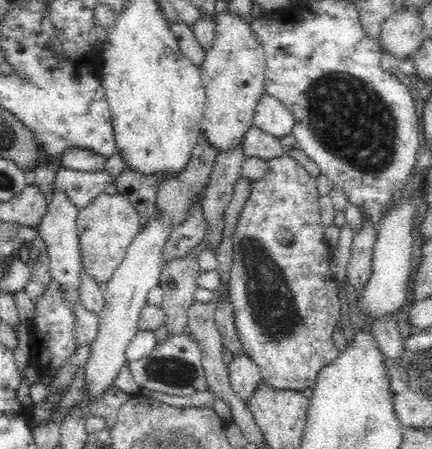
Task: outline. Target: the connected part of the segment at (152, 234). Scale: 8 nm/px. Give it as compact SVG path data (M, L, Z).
M156 209L149 221L146 221L136 233L129 244L126 256L108 280L108 285L102 290L105 306L98 314L98 334L96 340L90 344L90 358L86 362L86 376L89 378L91 393L87 399L76 404L80 405L84 412L90 399L97 397L105 388L112 385L118 370L126 360L125 348L139 331L137 322L142 307L147 303L148 292L159 285L163 267L162 252L172 229L172 225L166 223L162 211Z

